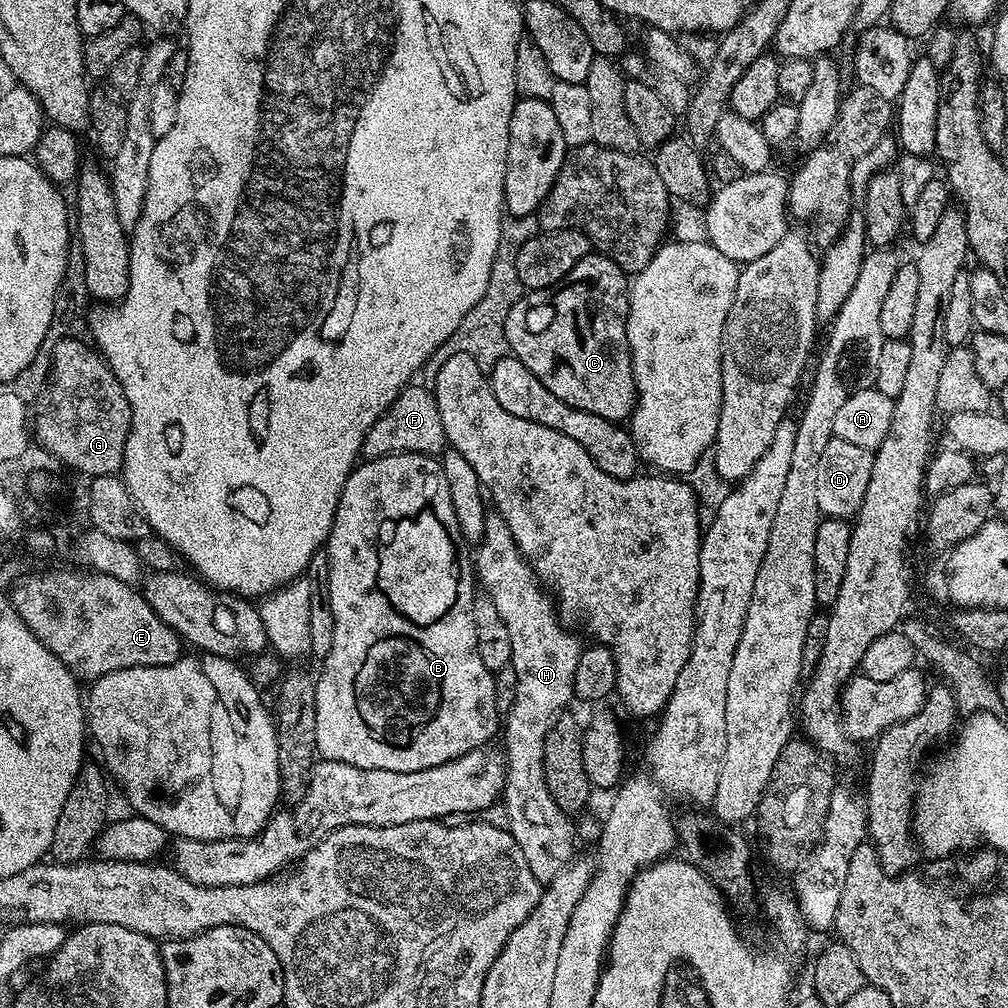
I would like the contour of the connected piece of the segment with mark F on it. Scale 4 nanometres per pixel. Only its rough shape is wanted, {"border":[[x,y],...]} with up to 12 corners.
{"border":[[409,383],[370,426],[364,460],[389,452],[439,457],[435,395]]}

